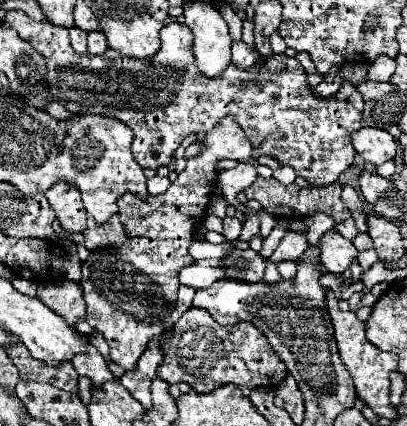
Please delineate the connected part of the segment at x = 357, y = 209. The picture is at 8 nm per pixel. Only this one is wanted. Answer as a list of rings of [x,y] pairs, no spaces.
[[[343,187],[343,195],[341,195],[343,203],[347,205],[347,209],[353,213],[355,225],[361,233],[367,233],[367,215],[363,211],[363,199],[359,197],[359,193],[353,187]]]

